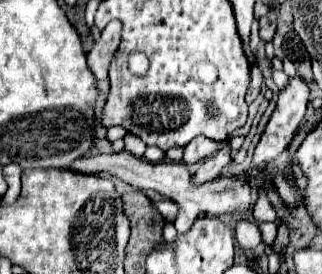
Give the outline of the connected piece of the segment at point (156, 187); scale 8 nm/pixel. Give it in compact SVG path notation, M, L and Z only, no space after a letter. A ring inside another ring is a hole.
M121 151L115 155L89 155L85 161L77 161L77 165L71 165L69 169L81 171L81 173L111 173L125 183L129 183L135 189L141 191L157 191L173 201L179 203L179 215L175 219L177 233L187 233L189 227L195 223L199 215L213 215L221 217L225 213L249 213L251 207L251 177L249 175L233 175L233 177L219 177L211 183L203 185L191 185L189 169L183 163L149 163L145 159L137 159L129 151Z

